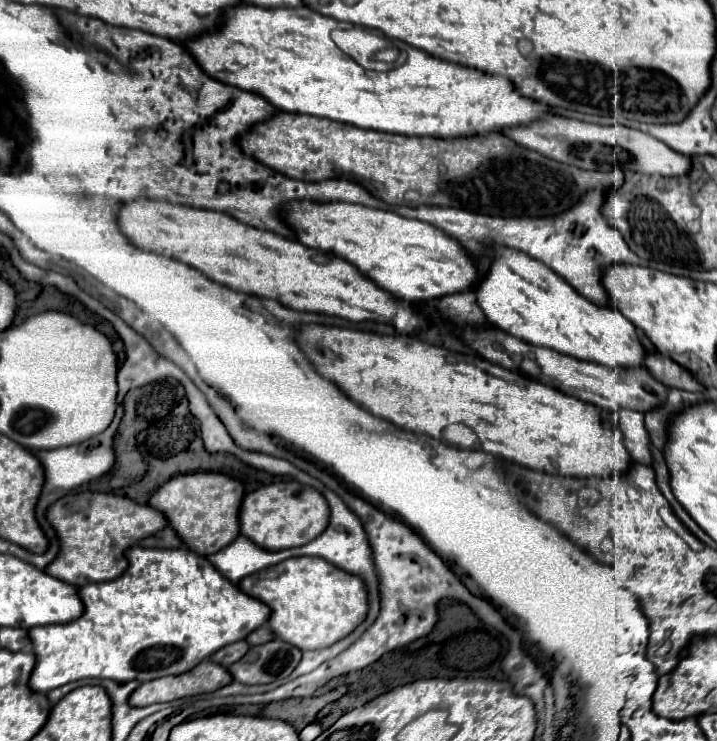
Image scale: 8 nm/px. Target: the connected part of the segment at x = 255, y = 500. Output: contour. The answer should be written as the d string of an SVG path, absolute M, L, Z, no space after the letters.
M295 480L275 482L263 486L255 492L249 492L239 508L239 534L253 540L265 550L283 550L295 548L311 542L317 534L327 528L329 506L325 498Z

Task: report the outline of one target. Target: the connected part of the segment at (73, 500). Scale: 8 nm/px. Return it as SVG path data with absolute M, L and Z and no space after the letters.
M103 492L67 494L47 508L45 518L59 538L59 554L45 568L45 572L79 588L83 586L83 580L85 584L93 584L115 580L117 576L121 576L127 568L123 552L139 540L167 526L167 520L161 512L149 506L135 504L129 498Z

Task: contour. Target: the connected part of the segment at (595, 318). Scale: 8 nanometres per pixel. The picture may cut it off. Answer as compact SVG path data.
M495 246L493 266L483 276L483 284L477 286L475 298L489 324L515 338L523 338L523 342L611 368L641 366L643 362L645 350L639 344L635 326L617 308L591 304L541 260L519 254L515 248Z

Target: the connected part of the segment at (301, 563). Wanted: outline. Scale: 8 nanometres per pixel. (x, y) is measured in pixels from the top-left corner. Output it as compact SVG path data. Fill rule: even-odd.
M311 556L287 558L261 572L245 576L243 580L237 582L237 586L245 594L267 604L271 608L271 616L267 620L269 628L275 632L277 638L283 638L283 642L291 642L293 646L299 646L301 650L327 648L327 646L335 644L339 638L345 638L349 632L353 632L355 626L367 614L367 592L365 592L361 578L347 574L343 570L337 570L337 566L333 566L321 558L311 558Z

